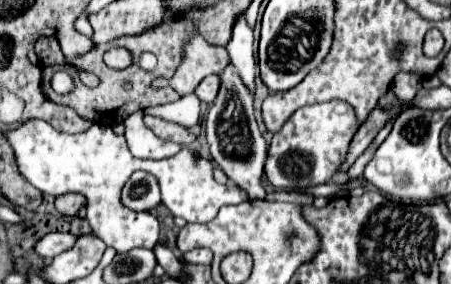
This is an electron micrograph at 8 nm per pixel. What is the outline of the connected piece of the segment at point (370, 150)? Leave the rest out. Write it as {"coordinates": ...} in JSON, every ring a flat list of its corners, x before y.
{"coordinates":[[388,122,385,127,378,133,378,136,375,137,372,144,364,151,364,153,354,162,347,171,348,182,361,177,363,175,364,169,369,161,373,158,375,151,379,145,387,138,392,129,392,123]]}

